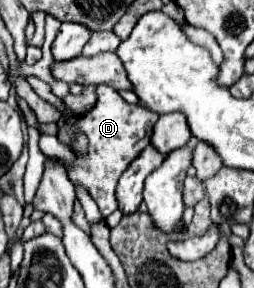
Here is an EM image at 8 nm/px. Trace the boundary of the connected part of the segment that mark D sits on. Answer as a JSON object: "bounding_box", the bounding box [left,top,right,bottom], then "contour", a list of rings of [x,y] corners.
{"bounding_box":[68,84,158,218],"contour":[[[100,84],[96,92],[100,92],[96,106],[78,118],[78,128],[88,136],[88,156],[78,156],[74,168],[68,168],[68,178],[74,184],[82,184],[96,200],[102,216],[108,218],[118,208],[118,178],[130,166],[130,162],[150,144],[152,126],[158,120],[158,114],[152,114],[152,110],[144,110],[144,106],[140,104],[124,102],[124,98],[106,84]]]}

